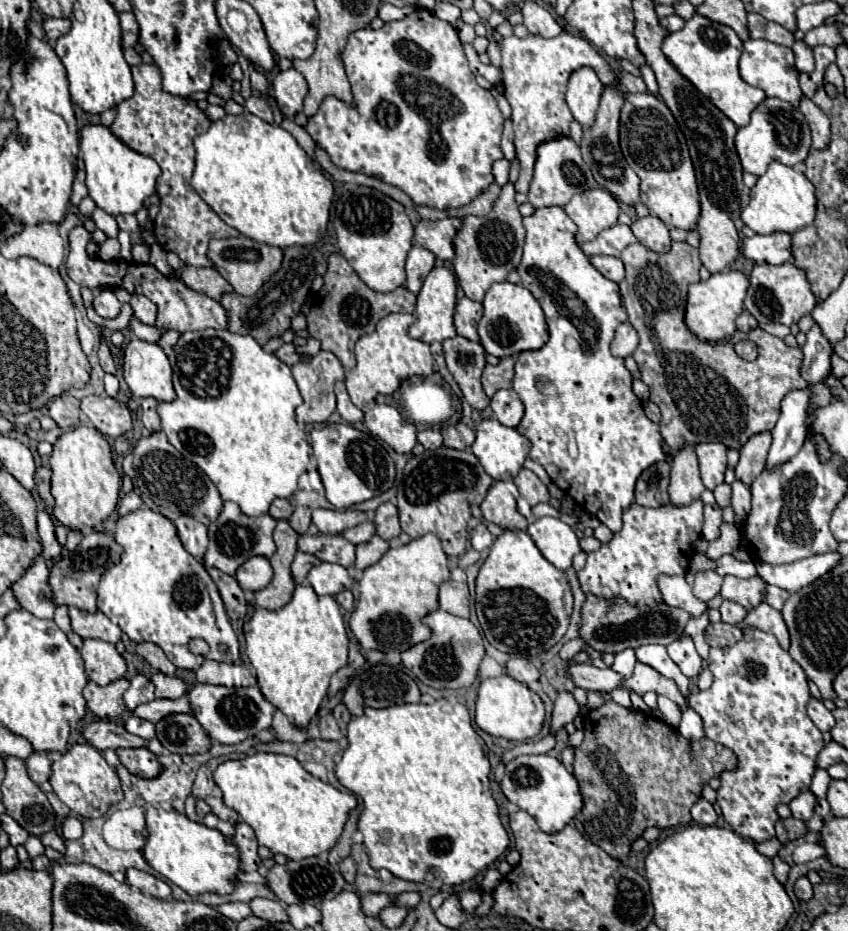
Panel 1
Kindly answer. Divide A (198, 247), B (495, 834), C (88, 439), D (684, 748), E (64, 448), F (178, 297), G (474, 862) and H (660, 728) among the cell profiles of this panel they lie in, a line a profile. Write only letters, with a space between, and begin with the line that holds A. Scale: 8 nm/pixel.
A
B G
C E
D H
F

